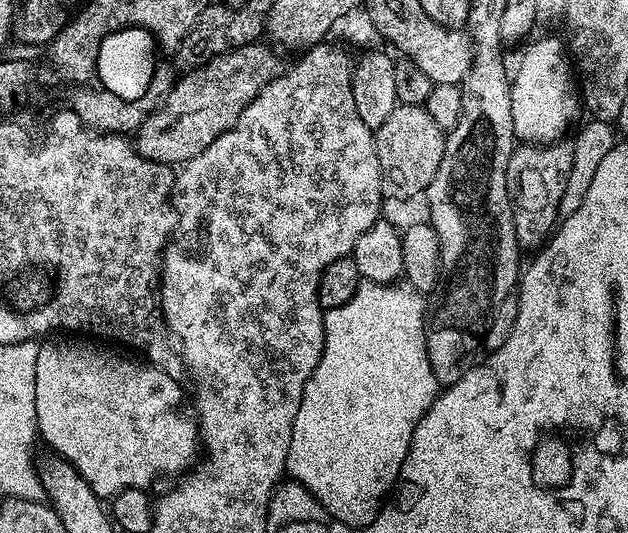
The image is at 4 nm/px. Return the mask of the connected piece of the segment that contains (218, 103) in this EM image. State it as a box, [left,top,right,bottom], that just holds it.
[134,42,285,166]

